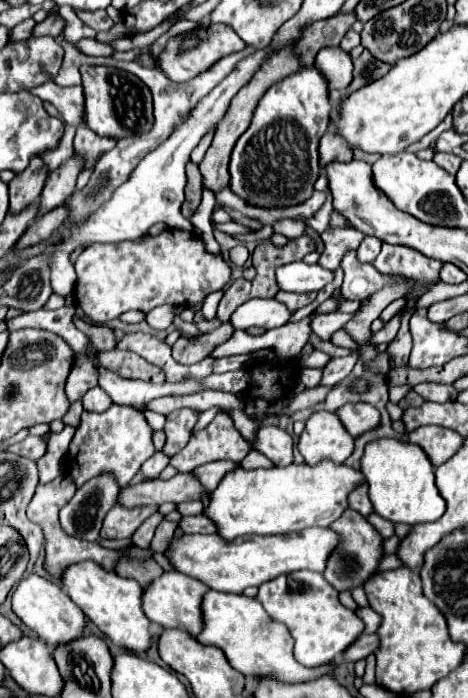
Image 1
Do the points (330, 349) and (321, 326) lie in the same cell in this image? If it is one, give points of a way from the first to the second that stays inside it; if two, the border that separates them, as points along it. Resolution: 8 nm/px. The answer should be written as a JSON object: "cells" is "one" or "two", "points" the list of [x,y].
{"cells":"two","points":[[313,333],[316,334],[316,336],[318,336],[318,338],[320,338],[320,340],[323,340],[324,342],[330,341]]}

